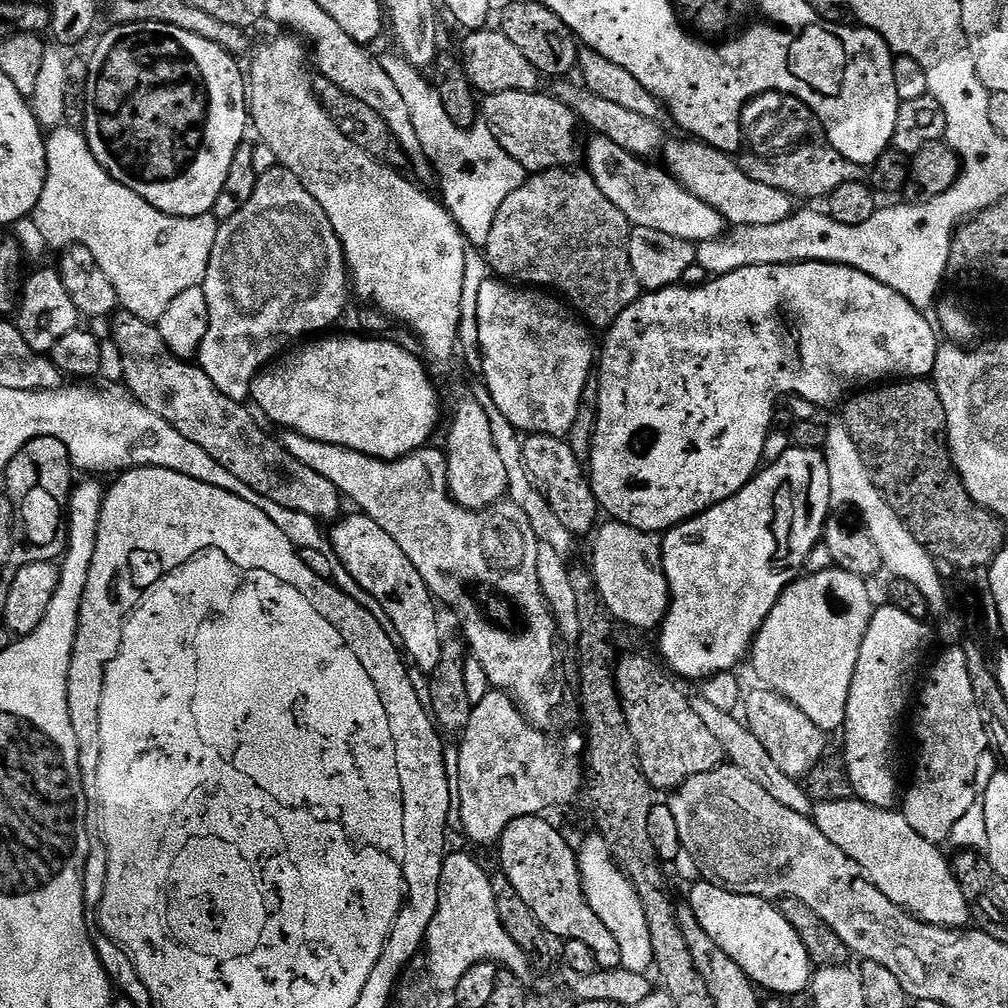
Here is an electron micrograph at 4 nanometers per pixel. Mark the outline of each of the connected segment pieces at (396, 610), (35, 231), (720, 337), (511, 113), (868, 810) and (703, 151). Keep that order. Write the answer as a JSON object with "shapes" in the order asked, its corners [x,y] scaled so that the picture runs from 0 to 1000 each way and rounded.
{"shapes":[[[[342,511],[328,521],[329,552],[334,557],[337,555],[336,559],[347,569],[347,573],[351,573],[351,577],[355,577],[355,581],[359,581],[359,585],[363,585],[373,594],[373,603],[387,620],[400,650],[410,660],[413,658],[421,666],[421,669],[427,669],[435,661],[435,653],[438,653],[438,641],[440,640],[438,630],[437,631],[437,615],[433,612],[434,596],[431,594],[429,586],[423,581],[423,577],[419,577],[419,569],[415,569],[415,565],[411,565],[411,558],[407,558],[407,554],[403,554],[403,550],[399,550],[399,542],[395,542],[395,538],[391,538],[391,534],[387,534],[387,530],[383,530],[383,526],[379,526],[379,522],[375,522],[375,518],[371,518],[366,512],[352,511],[345,513]]],[[[75,125],[47,132],[46,161],[46,181],[36,209],[14,223],[15,236],[27,257],[42,257],[48,242],[59,248],[68,244],[89,248],[93,260],[109,276],[118,305],[148,319],[158,319],[177,292],[201,283],[216,225],[213,214],[170,214],[149,204],[100,165]]],[[[799,258],[799,259],[797,259],[797,260],[791,260],[791,261],[789,261],[789,262],[765,262],[765,263],[764,263],[764,264],[740,264],[740,265],[739,265],[739,266],[737,266],[737,267],[736,267],[736,268],[728,268],[728,269],[727,269],[727,270],[725,270],[725,271],[724,271],[724,272],[720,272],[720,273],[719,273],[719,274],[712,274],[712,275],[709,275],[709,276],[706,276],[706,277],[703,277],[703,278],[702,278],[702,280],[701,280],[701,281],[699,281],[699,282],[693,282],[693,283],[691,283],[691,284],[690,284],[690,285],[680,285],[680,284],[668,284],[668,285],[665,285],[665,286],[658,286],[658,287],[657,287],[657,288],[653,288],[653,289],[652,289],[652,290],[639,290],[639,291],[638,291],[638,292],[637,292],[637,293],[635,293],[635,295],[633,295],[633,296],[632,296],[632,298],[631,298],[631,299],[630,299],[630,300],[628,300],[628,301],[627,301],[627,302],[626,302],[626,304],[625,304],[625,305],[624,305],[624,306],[622,306],[622,307],[621,307],[621,308],[617,308],[617,312],[613,312],[613,315],[612,315],[612,316],[611,316],[611,317],[610,317],[610,318],[609,318],[609,319],[608,319],[608,321],[607,321],[607,324],[606,324],[606,325],[604,325],[604,326],[602,326],[602,329],[601,329],[601,332],[600,332],[600,333],[603,333],[603,334],[601,334],[601,335],[600,335],[600,337],[599,337],[599,346],[597,346],[597,347],[596,347],[596,349],[595,349],[595,346],[594,346],[594,349],[593,349],[593,372],[594,372],[594,375],[595,375],[595,410],[594,410],[594,411],[593,411],[593,415],[592,415],[592,416],[591,416],[591,433],[590,433],[590,435],[589,435],[589,436],[588,436],[588,437],[587,437],[587,454],[586,454],[586,457],[585,457],[585,475],[586,475],[586,477],[587,477],[587,489],[589,489],[589,490],[590,490],[590,492],[591,492],[591,496],[592,496],[592,497],[593,497],[593,499],[595,499],[595,502],[596,502],[596,505],[598,505],[598,507],[599,507],[599,508],[600,508],[600,509],[602,509],[602,511],[603,511],[603,508],[604,508],[604,510],[605,510],[605,511],[607,511],[607,512],[604,512],[604,513],[606,513],[606,515],[607,515],[607,516],[608,516],[608,517],[610,517],[610,519],[612,519],[612,520],[620,520],[620,521],[621,521],[621,522],[625,522],[625,523],[626,523],[626,524],[632,524],[632,525],[633,525],[633,526],[637,526],[637,527],[638,527],[638,528],[642,528],[642,529],[644,529],[644,530],[658,530],[658,529],[660,529],[660,528],[662,528],[662,527],[663,527],[663,525],[665,525],[665,524],[670,524],[670,523],[671,523],[671,521],[672,521],[672,520],[678,520],[678,519],[679,519],[679,517],[680,517],[680,516],[687,516],[687,515],[688,515],[688,514],[688,514],[688,513],[690,513],[690,512],[693,512],[693,511],[694,511],[694,509],[695,509],[695,508],[698,508],[698,507],[699,507],[699,506],[701,506],[701,504],[706,504],[706,503],[707,503],[707,502],[708,502],[708,501],[710,501],[710,500],[714,500],[714,499],[716,499],[716,498],[717,498],[717,497],[718,497],[718,496],[722,496],[722,495],[724,495],[724,494],[725,494],[725,492],[727,492],[727,491],[728,491],[728,490],[732,490],[732,489],[733,489],[733,488],[734,488],[734,487],[736,487],[736,485],[738,485],[738,484],[739,484],[739,483],[740,483],[740,481],[741,481],[741,480],[743,480],[743,478],[744,478],[744,477],[745,477],[745,476],[746,476],[746,474],[747,474],[747,472],[749,472],[749,471],[750,471],[750,469],[751,469],[751,467],[752,467],[752,465],[753,465],[753,464],[754,464],[754,463],[755,463],[755,460],[756,460],[756,457],[757,457],[757,456],[758,456],[758,439],[759,439],[759,438],[760,438],[760,435],[761,435],[761,434],[762,434],[762,431],[763,431],[763,429],[765,429],[765,428],[767,428],[767,425],[768,425],[768,421],[766,421],[766,408],[768,408],[768,407],[769,407],[769,405],[772,405],[772,398],[773,398],[773,397],[774,397],[774,396],[775,396],[775,395],[777,395],[777,394],[779,394],[779,393],[784,393],[784,392],[790,392],[790,393],[797,393],[797,394],[801,394],[801,396],[802,396],[802,399],[803,399],[803,402],[806,402],[806,403],[809,403],[809,401],[825,401],[825,400],[827,400],[827,399],[828,399],[828,397],[829,397],[829,396],[831,396],[831,395],[832,395],[832,393],[833,393],[833,392],[835,392],[835,391],[836,391],[836,389],[841,389],[841,388],[842,388],[842,389],[841,389],[841,390],[844,390],[844,389],[845,389],[845,388],[846,388],[846,386],[848,386],[848,385],[849,385],[849,384],[850,384],[850,382],[849,382],[849,383],[848,383],[848,381],[849,381],[849,380],[851,380],[851,379],[852,379],[852,377],[854,377],[854,379],[855,379],[855,380],[854,380],[854,382],[857,382],[857,383],[865,383],[865,382],[868,382],[868,381],[869,381],[869,380],[870,380],[870,379],[877,379],[877,378],[880,378],[880,377],[881,377],[881,376],[882,376],[882,375],[921,375],[921,374],[924,374],[924,371],[925,371],[925,368],[926,368],[926,367],[927,367],[927,363],[928,363],[928,362],[929,362],[929,347],[930,347],[930,344],[931,344],[931,336],[930,336],[930,337],[929,337],[929,329],[930,329],[930,326],[929,326],[929,325],[928,325],[928,324],[927,324],[927,321],[926,321],[926,325],[927,325],[927,326],[925,326],[925,321],[924,321],[924,319],[923,319],[923,318],[921,318],[921,317],[920,317],[920,316],[921,316],[921,315],[922,315],[922,314],[921,314],[921,313],[920,313],[920,313],[918,313],[918,311],[916,311],[916,310],[913,310],[913,309],[911,309],[911,308],[910,308],[910,307],[909,307],[909,306],[908,306],[908,305],[907,305],[907,304],[903,304],[903,300],[899,300],[899,296],[895,296],[895,292],[891,292],[891,291],[890,291],[890,290],[889,290],[889,289],[888,289],[888,288],[887,288],[887,287],[886,287],[886,286],[884,286],[884,285],[883,285],[883,284],[879,284],[879,283],[878,283],[878,282],[876,282],[876,281],[875,281],[875,280],[871,280],[871,279],[870,279],[870,278],[868,278],[868,277],[867,277],[867,276],[863,276],[863,275],[862,275],[862,274],[860,274],[860,273],[859,273],[859,272],[855,272],[855,271],[854,271],[854,270],[852,270],[852,269],[851,269],[851,267],[850,267],[850,266],[840,266],[840,265],[839,265],[839,264],[835,264],[835,263],[834,263],[834,262],[816,262],[816,261],[815,261],[815,260],[812,260],[812,259],[811,259],[811,258]]],[[[502,89],[501,91],[489,91],[481,94],[478,99],[478,119],[490,137],[510,157],[519,167],[521,172],[531,173],[533,171],[544,171],[547,167],[563,167],[570,164],[573,159],[573,143],[571,147],[571,125],[573,118],[570,112],[559,104],[547,93],[539,90],[511,91]]],[[[846,792],[835,796],[810,798],[808,813],[812,823],[815,823],[815,827],[819,827],[819,831],[823,831],[823,835],[827,835],[827,839],[831,839],[835,847],[842,849],[852,861],[857,862],[861,874],[871,879],[871,883],[875,883],[875,887],[879,887],[879,891],[883,891],[883,895],[890,897],[896,905],[901,905],[917,917],[926,917],[932,921],[952,923],[959,918],[956,916],[960,913],[960,905],[962,909],[962,898],[948,874],[948,866],[944,864],[941,850],[937,850],[930,838],[915,831],[915,827],[910,827],[892,805],[868,802]]],[[[679,137],[676,143],[660,142],[657,155],[663,158],[661,170],[681,188],[688,196],[694,196],[726,224],[768,224],[768,220],[776,220],[776,216],[785,214],[788,209],[787,195],[776,188],[768,188],[768,185],[756,185],[756,181],[748,181],[736,173],[733,162],[722,156],[721,150],[705,147],[687,137]]]]}

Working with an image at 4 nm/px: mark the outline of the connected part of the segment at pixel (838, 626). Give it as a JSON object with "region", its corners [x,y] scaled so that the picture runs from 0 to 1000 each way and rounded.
{"region":[[[828,562],[795,570],[772,593],[744,644],[744,659],[746,655],[755,680],[792,700],[819,728],[837,721],[847,661],[865,616],[867,598],[857,579],[858,572]]]}

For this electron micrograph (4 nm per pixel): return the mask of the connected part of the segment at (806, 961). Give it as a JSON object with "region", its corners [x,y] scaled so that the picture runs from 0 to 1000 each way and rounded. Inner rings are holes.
{"region":[[[690,875],[686,878],[687,886],[681,893],[682,900],[688,903],[696,923],[732,954],[732,958],[746,971],[751,981],[774,990],[790,988],[806,974],[808,957],[796,938],[796,931],[780,915],[773,900],[767,894],[728,887],[711,877]],[[759,980],[759,981],[758,981]]]}

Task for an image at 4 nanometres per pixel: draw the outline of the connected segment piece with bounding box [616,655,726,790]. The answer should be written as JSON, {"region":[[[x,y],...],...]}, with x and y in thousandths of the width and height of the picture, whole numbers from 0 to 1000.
{"region":[[[616,650],[611,657],[611,680],[641,772],[648,783],[670,784],[685,772],[714,761],[720,751],[705,724],[687,703],[687,694],[675,688],[676,680],[648,655]]]}

